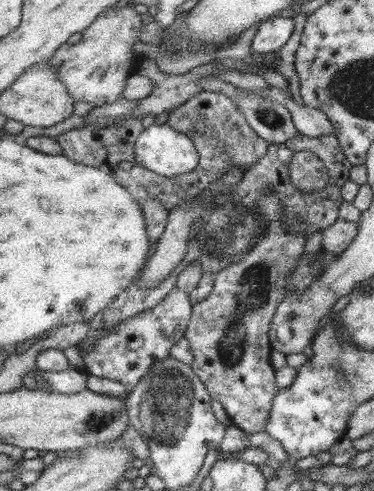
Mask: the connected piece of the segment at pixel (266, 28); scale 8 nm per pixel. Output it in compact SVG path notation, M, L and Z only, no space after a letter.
M275 16L263 21L252 40L251 51L275 53L290 39L293 32L293 19Z

